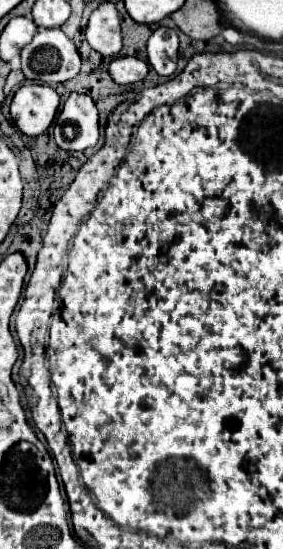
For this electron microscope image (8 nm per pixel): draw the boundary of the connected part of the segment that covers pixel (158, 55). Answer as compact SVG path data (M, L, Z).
M159 26L147 40L147 56L149 64L161 76L171 76L177 68L177 48L179 36L173 28Z

